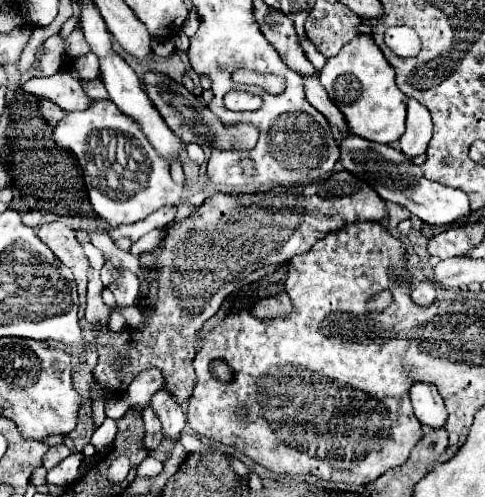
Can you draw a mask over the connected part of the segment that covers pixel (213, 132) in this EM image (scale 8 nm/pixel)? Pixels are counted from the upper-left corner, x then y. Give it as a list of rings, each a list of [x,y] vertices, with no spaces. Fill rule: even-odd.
[[[146,73],[144,75],[144,89],[150,97],[150,101],[154,103],[154,107],[160,111],[160,115],[164,117],[164,121],[168,123],[168,127],[180,135],[186,143],[198,143],[198,145],[214,145],[218,149],[252,149],[256,145],[258,139],[258,131],[252,125],[232,125],[232,127],[224,127],[218,117],[202,105],[202,101],[190,93],[182,83],[172,81],[166,75],[160,73]]]

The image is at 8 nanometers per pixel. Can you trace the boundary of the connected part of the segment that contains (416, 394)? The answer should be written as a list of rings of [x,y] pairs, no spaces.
[[[414,381],[410,387],[410,401],[414,413],[422,425],[430,427],[444,427],[446,423],[446,407],[438,393],[438,389],[424,381]]]

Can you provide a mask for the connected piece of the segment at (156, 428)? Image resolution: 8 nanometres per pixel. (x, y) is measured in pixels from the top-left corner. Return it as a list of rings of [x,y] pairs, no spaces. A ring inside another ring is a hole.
[[[146,407],[146,409],[144,409],[142,419],[144,419],[144,429],[146,429],[146,435],[156,435],[156,433],[162,433],[162,425],[160,425],[160,421],[158,421],[156,413],[154,413],[150,407]]]

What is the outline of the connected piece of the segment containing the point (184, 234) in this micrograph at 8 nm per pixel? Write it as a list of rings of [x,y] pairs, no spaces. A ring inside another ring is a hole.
[[[350,171],[334,173],[328,181],[312,183],[302,191],[300,187],[290,187],[272,189],[262,195],[232,197],[218,193],[206,199],[196,215],[182,223],[170,223],[162,247],[140,257],[144,271],[160,271],[158,305],[152,309],[150,299],[136,301],[144,315],[146,327],[142,331],[96,333],[96,379],[124,393],[142,369],[158,367],[164,375],[164,387],[182,403],[192,395],[196,383],[192,361],[202,325],[216,315],[240,279],[260,267],[284,263],[294,255],[306,253],[316,241],[348,223],[382,221],[386,215],[384,199]]]

